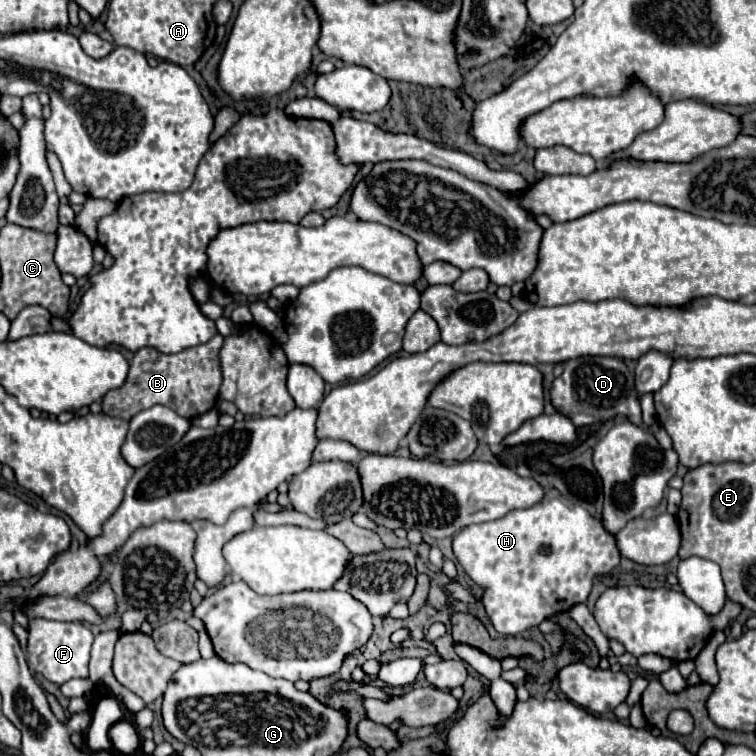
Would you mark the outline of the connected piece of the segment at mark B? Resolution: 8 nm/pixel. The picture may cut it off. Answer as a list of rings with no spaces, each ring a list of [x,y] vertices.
[[[216,334],[206,344],[198,344],[194,348],[186,348],[178,354],[164,354],[156,348],[140,348],[132,362],[126,384],[120,390],[110,390],[102,400],[102,412],[106,416],[130,420],[140,410],[146,410],[154,404],[162,404],[172,408],[176,414],[192,420],[214,406],[214,398],[218,396],[218,388],[222,384],[220,372],[220,348],[224,338]]]

